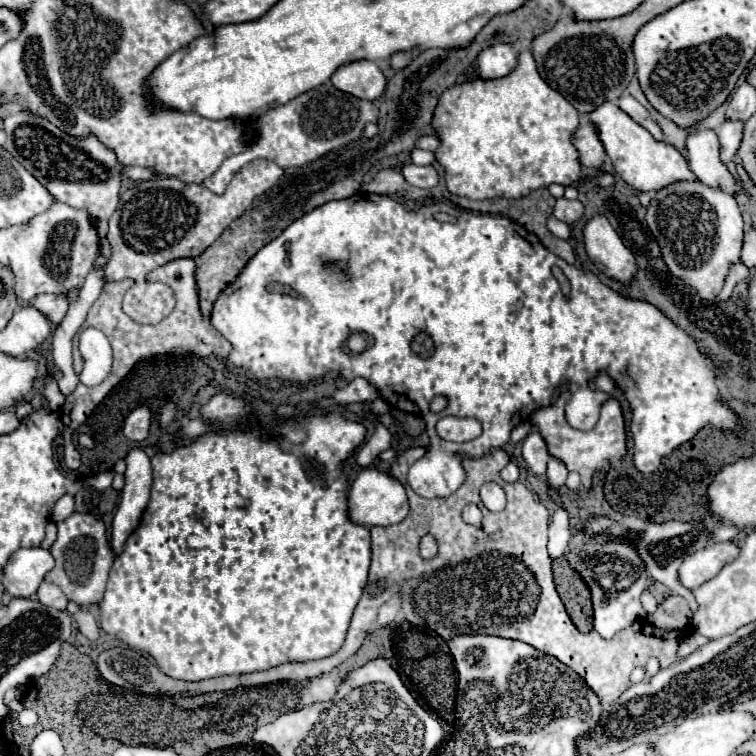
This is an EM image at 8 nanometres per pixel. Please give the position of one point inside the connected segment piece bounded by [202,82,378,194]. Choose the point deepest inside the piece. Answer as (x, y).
(323, 119)

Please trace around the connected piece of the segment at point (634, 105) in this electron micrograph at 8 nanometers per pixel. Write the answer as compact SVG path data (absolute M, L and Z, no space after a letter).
M626 94L626 96L622 96L620 100L618 100L618 106L634 120L634 122L638 122L640 126L644 126L656 140L660 140L660 142L664 142L664 134L662 134L662 130L660 130L660 126L650 118L650 112L634 98L634 96L630 96L630 94Z

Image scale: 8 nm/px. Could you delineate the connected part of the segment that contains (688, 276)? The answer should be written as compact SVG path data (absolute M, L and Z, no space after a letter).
M700 180L672 182L652 196L646 222L662 246L662 258L670 272L694 286L702 300L714 300L724 286L730 264L740 262L744 224L734 196L724 188L704 186Z

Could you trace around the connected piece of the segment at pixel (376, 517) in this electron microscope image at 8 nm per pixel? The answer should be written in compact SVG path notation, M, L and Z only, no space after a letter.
M364 468L354 480L348 492L348 518L360 526L392 526L406 518L408 514L408 498L404 486L388 476L386 472L378 472L374 468Z

